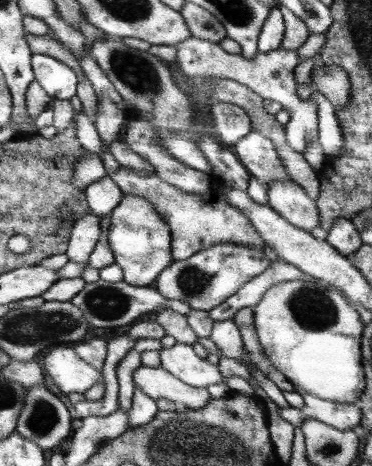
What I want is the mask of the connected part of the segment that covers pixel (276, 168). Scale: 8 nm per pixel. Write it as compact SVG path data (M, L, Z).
M252 131L243 136L233 148L250 177L265 183L293 181L285 171L285 165L281 163L273 142L263 134Z

